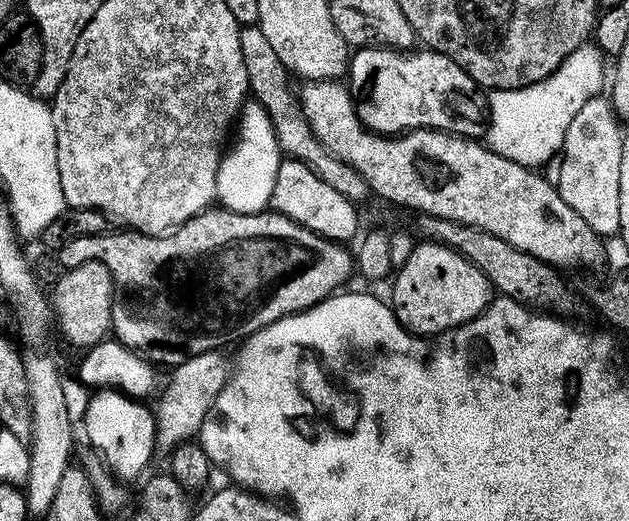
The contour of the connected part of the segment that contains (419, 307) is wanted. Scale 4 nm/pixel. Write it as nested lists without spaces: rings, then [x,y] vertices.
[[[428,239],[415,245],[407,263],[396,270],[392,281],[394,315],[408,333],[426,339],[436,338],[438,333],[448,333],[475,319],[488,307],[495,293],[487,275],[483,275],[475,263],[456,253],[450,245]]]

